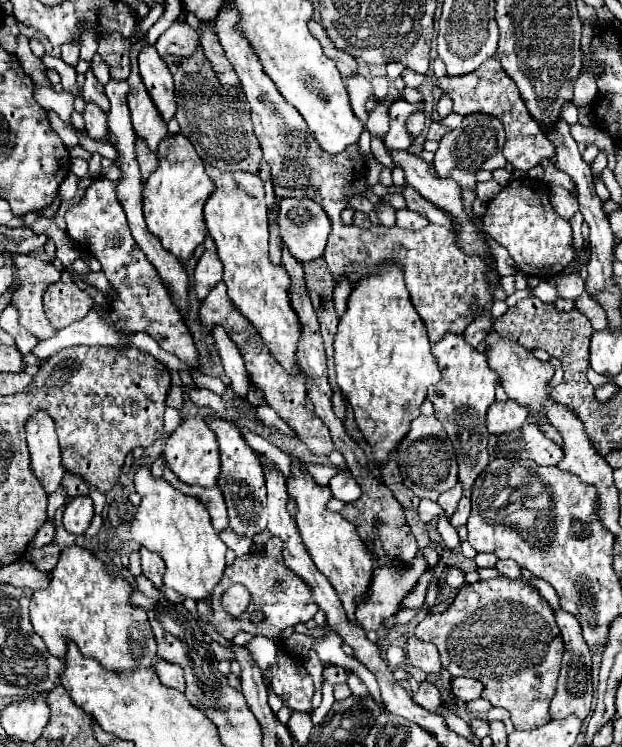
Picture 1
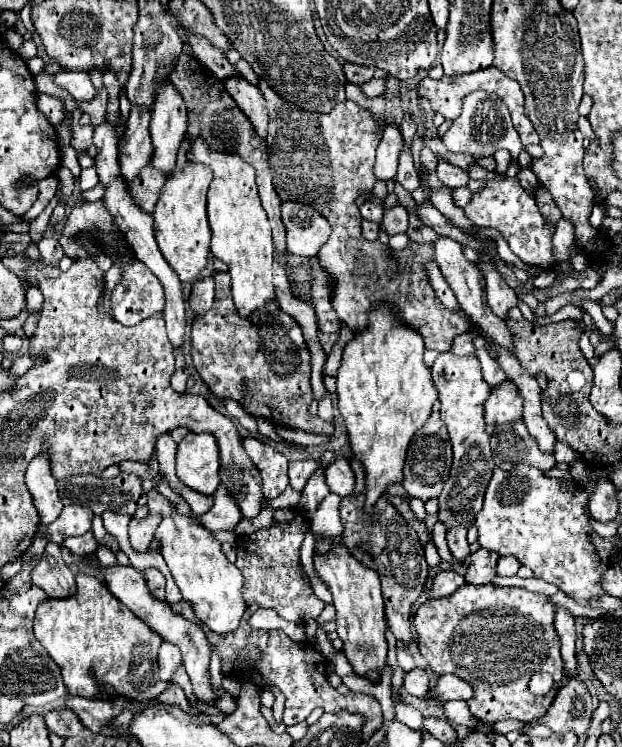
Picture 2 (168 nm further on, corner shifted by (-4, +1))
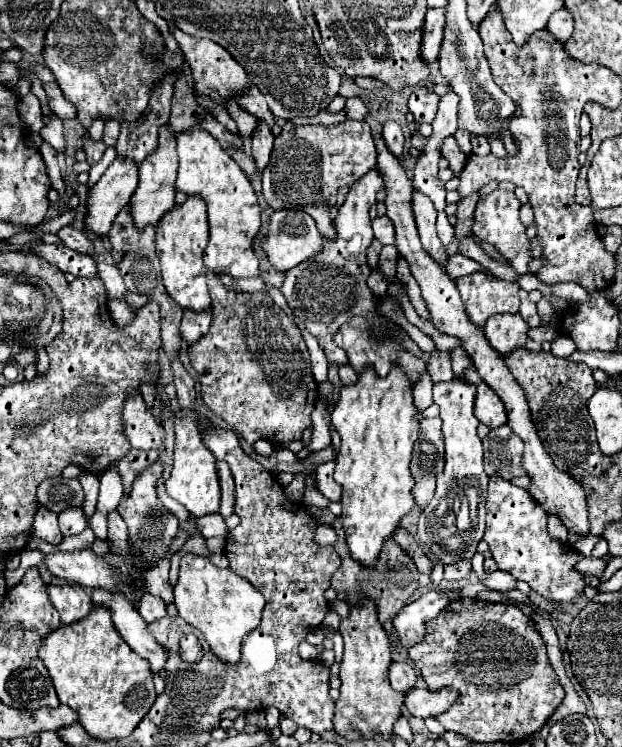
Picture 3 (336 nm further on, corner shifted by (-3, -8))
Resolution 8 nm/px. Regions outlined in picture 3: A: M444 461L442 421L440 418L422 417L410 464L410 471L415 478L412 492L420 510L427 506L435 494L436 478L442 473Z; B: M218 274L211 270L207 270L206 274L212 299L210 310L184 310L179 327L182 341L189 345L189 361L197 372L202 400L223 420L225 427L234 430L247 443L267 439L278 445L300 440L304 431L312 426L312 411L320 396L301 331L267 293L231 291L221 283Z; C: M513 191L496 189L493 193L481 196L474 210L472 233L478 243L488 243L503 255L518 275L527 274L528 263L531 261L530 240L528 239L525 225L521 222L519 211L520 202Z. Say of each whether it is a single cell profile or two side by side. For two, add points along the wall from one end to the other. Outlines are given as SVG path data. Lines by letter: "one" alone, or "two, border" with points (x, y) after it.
A: one
B: two, border (210, 309), (211, 317), (208, 331), (189, 346)
C: one

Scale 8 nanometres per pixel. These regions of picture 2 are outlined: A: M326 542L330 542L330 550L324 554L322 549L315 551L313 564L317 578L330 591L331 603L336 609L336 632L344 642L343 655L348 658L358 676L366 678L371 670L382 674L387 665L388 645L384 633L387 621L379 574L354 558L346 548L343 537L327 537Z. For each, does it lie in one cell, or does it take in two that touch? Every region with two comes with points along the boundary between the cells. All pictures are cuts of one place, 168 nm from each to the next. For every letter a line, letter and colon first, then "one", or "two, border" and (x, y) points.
A: one

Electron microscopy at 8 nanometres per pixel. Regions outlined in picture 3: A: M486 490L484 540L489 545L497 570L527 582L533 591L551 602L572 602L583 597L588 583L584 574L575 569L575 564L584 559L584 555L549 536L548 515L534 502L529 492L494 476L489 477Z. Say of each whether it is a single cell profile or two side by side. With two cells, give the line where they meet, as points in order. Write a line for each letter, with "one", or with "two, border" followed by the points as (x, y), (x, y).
A: one

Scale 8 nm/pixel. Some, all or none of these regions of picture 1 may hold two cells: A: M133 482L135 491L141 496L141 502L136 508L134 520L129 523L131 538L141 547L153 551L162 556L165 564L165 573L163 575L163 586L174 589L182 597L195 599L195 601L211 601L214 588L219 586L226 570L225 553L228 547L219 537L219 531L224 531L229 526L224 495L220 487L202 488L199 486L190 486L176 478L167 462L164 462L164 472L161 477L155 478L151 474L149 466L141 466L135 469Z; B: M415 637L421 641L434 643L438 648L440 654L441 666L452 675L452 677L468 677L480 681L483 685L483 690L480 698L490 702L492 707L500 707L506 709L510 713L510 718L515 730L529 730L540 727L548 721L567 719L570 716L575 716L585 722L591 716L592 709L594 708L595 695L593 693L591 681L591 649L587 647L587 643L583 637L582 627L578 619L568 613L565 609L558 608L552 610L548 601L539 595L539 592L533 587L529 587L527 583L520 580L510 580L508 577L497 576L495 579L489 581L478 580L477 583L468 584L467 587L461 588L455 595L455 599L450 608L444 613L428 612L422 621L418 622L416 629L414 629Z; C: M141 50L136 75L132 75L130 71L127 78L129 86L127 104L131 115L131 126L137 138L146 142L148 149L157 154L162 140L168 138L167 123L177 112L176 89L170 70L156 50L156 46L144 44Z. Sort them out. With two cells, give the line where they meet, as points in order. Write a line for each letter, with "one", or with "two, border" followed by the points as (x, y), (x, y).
A: two, border (161, 478), (164, 478), (178, 490), (195, 496), (207, 511), (211, 524), (218, 532)
B: two, border (555, 610), (555, 623), (564, 649), (556, 688), (548, 707), (550, 720)
C: two, border (139, 67), (138, 74), (145, 86), (145, 90), (158, 115), (166, 124)

